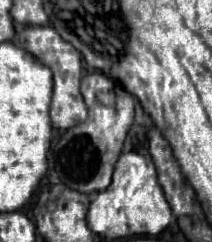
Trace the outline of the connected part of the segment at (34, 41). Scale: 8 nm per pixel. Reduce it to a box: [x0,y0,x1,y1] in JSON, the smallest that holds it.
[18,26,88,130]

